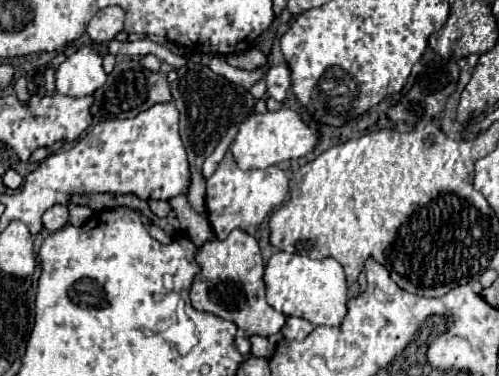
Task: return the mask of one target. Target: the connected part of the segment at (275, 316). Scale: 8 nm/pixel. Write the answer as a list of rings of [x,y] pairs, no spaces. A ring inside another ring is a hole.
[[[232,230],[226,240],[206,242],[198,250],[196,262],[200,264],[200,272],[196,274],[190,290],[190,300],[196,310],[212,312],[224,320],[232,320],[238,328],[250,334],[270,336],[280,332],[286,316],[268,306],[264,298],[264,262],[254,236],[246,234],[244,230]]]

